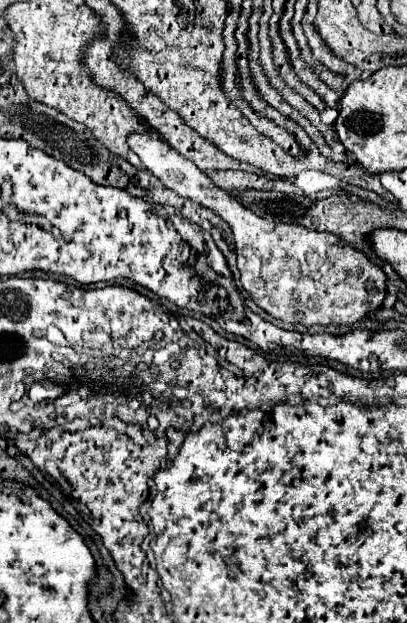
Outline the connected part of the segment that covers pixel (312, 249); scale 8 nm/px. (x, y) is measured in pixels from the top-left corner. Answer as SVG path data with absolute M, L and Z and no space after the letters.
M139 130L127 136L127 144L141 158L145 168L169 190L215 210L231 226L237 246L241 284L253 302L273 318L289 324L301 324L305 328L353 326L381 308L387 294L385 274L359 250L343 244L337 236L327 232L259 218L235 202L229 192L213 186L205 172L195 168L195 164L175 152L175 148L157 138L153 132Z

